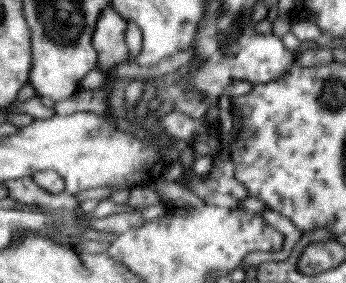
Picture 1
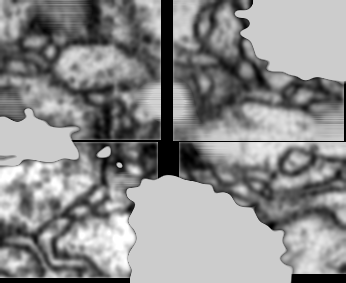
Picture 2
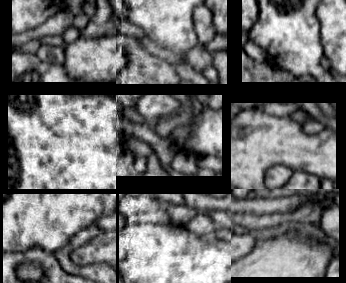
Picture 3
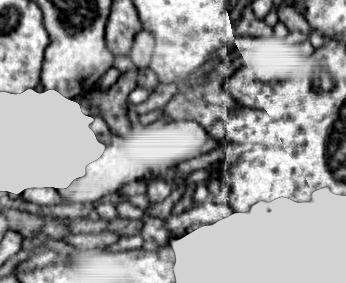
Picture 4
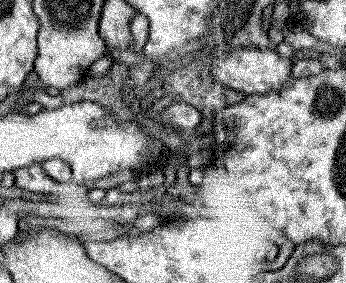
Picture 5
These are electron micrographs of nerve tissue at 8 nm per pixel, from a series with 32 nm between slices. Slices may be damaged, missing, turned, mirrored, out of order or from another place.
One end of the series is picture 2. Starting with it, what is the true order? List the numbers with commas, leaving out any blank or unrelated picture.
2, 1, 5, 3, 4

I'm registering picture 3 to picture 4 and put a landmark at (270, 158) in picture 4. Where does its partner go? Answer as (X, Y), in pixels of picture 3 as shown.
(88, 144)

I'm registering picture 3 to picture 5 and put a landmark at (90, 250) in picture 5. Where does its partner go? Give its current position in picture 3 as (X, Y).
(248, 244)

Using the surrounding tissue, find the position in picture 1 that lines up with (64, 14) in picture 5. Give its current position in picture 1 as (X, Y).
(58, 25)

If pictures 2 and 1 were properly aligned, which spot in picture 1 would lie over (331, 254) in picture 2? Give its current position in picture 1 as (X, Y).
(14, 274)

